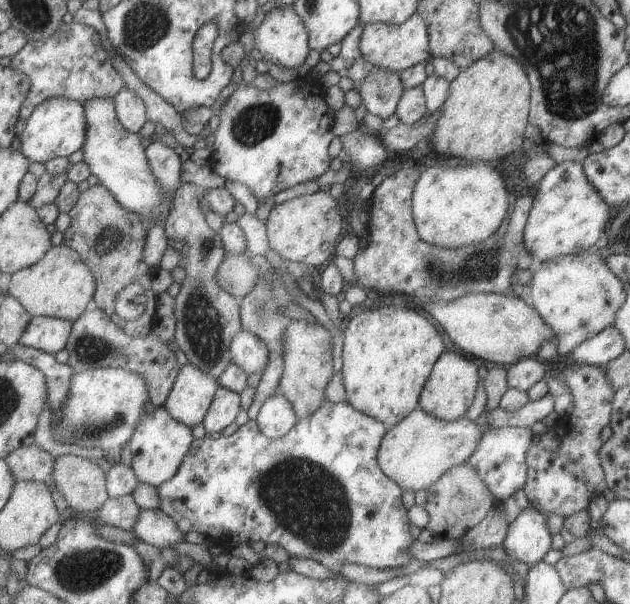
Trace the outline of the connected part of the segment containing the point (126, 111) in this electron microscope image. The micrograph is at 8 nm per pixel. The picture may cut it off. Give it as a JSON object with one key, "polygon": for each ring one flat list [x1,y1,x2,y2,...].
{"polygon":[[124,86,114,97,119,118,128,131,138,134,138,131,146,125,146,105,144,101]]}

